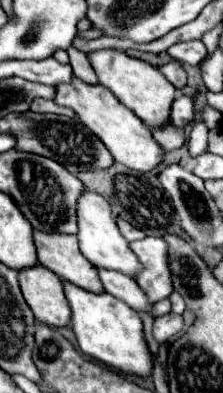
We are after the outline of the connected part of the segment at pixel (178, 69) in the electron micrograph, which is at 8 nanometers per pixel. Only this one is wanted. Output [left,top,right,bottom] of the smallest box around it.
[160,60,186,90]

